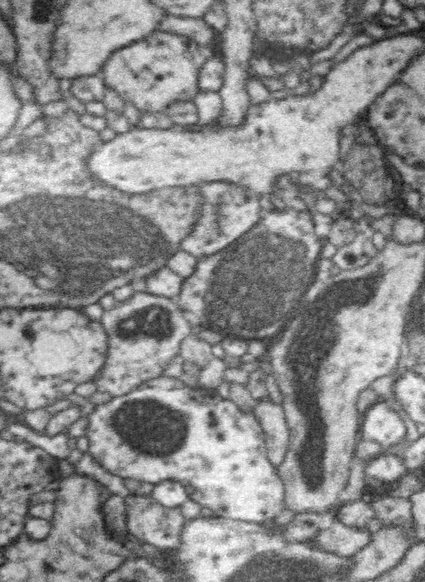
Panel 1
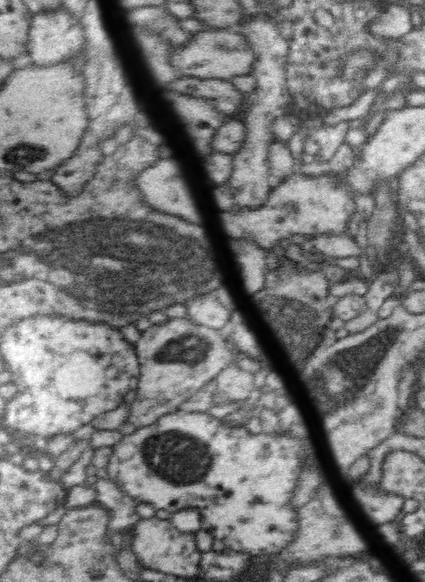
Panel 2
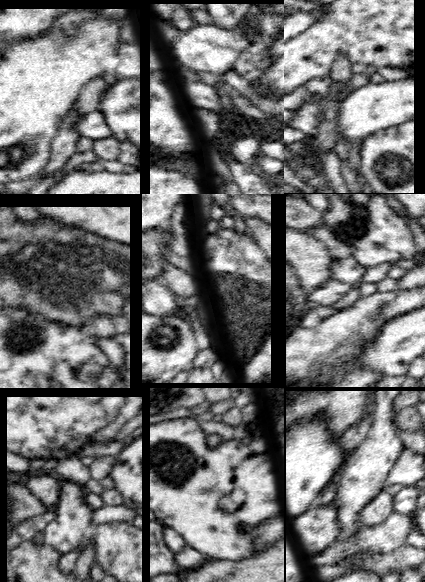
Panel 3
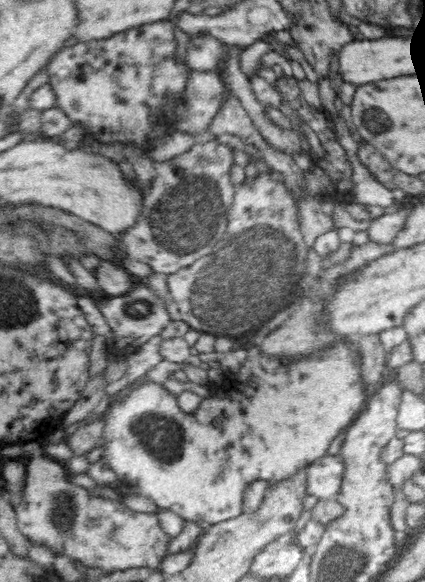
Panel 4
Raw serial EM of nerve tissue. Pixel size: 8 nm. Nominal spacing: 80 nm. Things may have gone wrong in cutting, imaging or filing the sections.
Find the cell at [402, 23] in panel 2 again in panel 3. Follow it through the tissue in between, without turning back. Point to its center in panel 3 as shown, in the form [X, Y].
[298, 22]

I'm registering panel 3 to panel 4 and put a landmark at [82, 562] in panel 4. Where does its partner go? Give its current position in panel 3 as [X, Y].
[99, 580]

